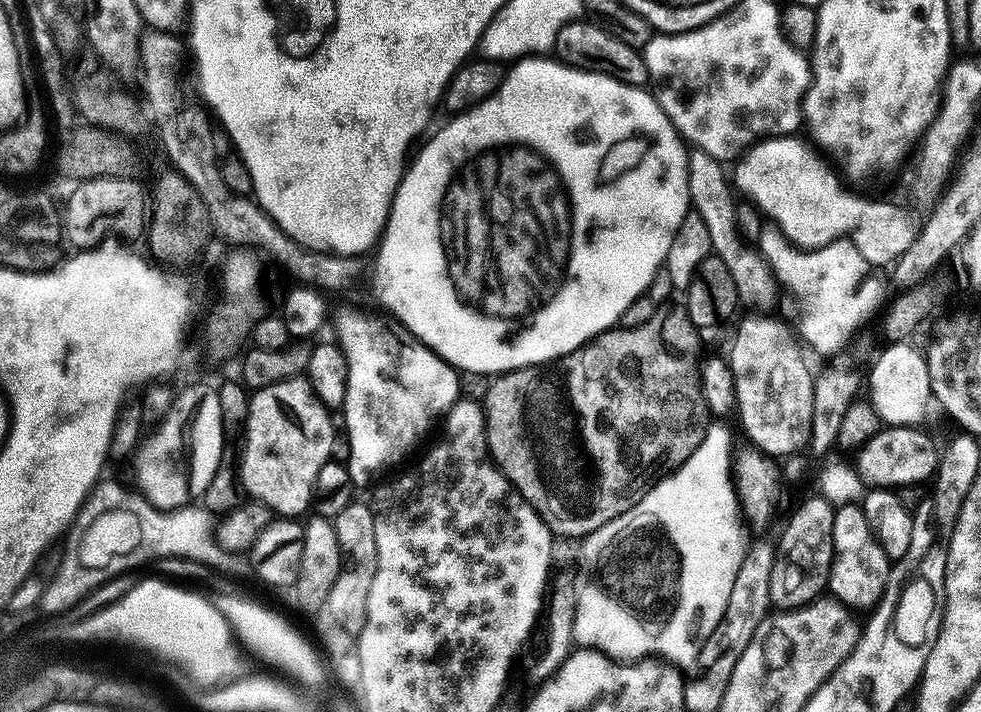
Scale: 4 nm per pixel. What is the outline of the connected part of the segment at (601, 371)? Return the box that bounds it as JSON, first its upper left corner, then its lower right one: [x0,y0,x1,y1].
[482,306,706,537]

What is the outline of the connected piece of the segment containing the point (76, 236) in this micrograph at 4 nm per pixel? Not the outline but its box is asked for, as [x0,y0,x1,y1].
[62,177,146,250]

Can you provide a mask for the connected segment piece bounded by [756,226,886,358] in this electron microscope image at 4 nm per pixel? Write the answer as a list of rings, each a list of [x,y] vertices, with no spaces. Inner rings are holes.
[[[766,226],[760,231],[756,248],[764,258],[775,281],[783,291],[785,289],[791,295],[790,304],[796,316],[794,328],[799,339],[810,350],[812,348],[816,353],[824,356],[823,358],[836,356],[850,344],[853,336],[858,332],[856,330],[877,310],[884,290],[886,291],[885,285],[882,286],[876,279],[864,279],[866,265],[859,245],[851,237],[836,239],[824,247],[803,250],[791,245],[779,228]]]

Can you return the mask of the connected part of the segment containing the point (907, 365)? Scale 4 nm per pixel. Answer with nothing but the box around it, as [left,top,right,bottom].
[866,342,933,426]

